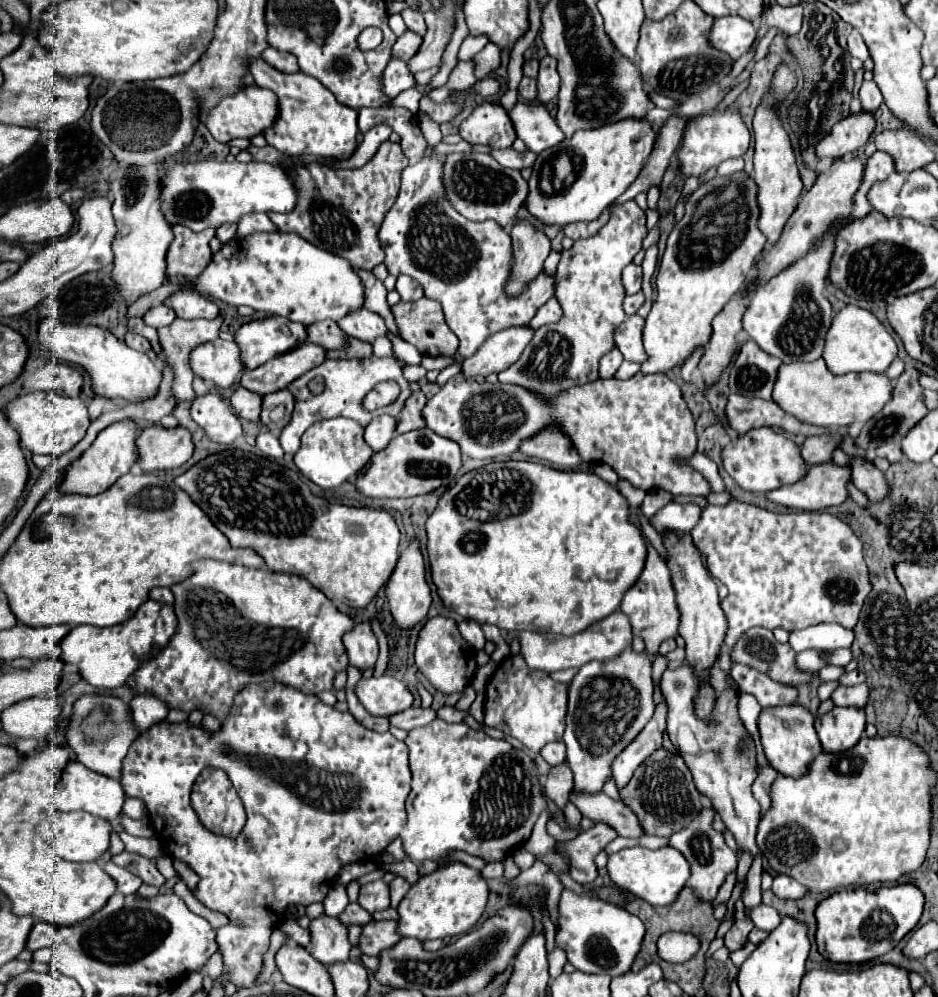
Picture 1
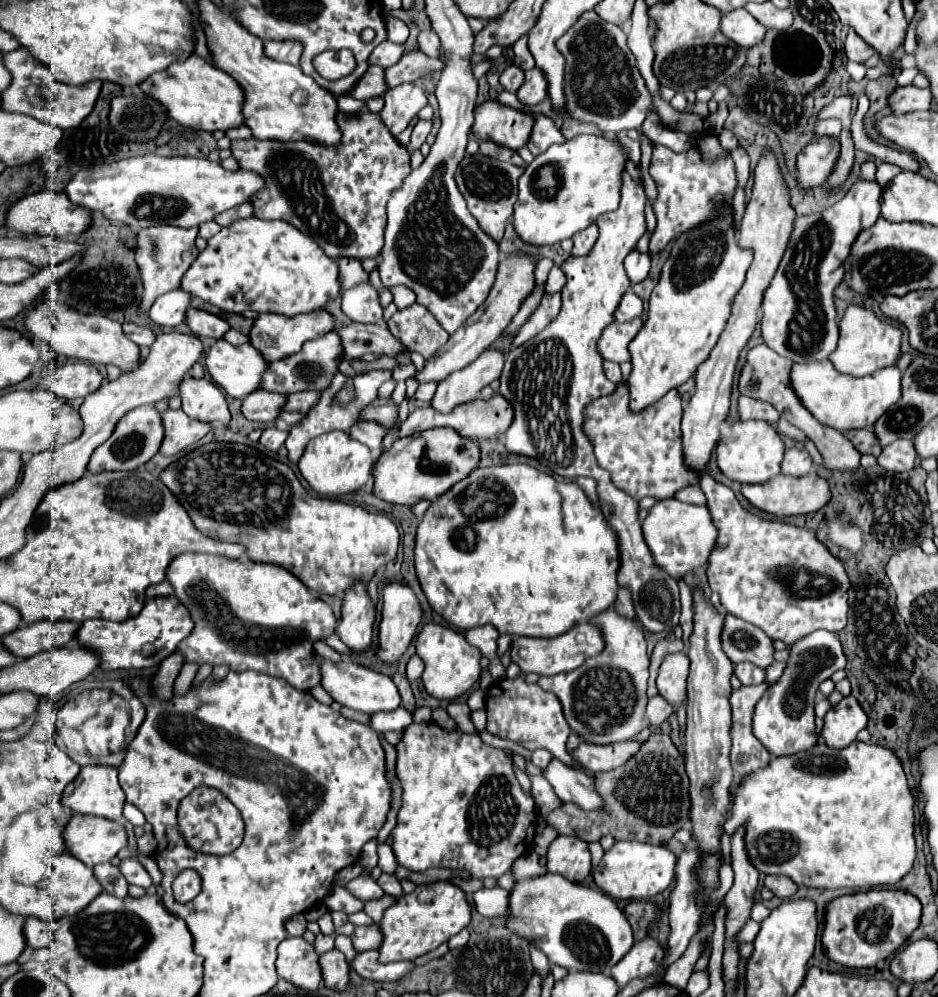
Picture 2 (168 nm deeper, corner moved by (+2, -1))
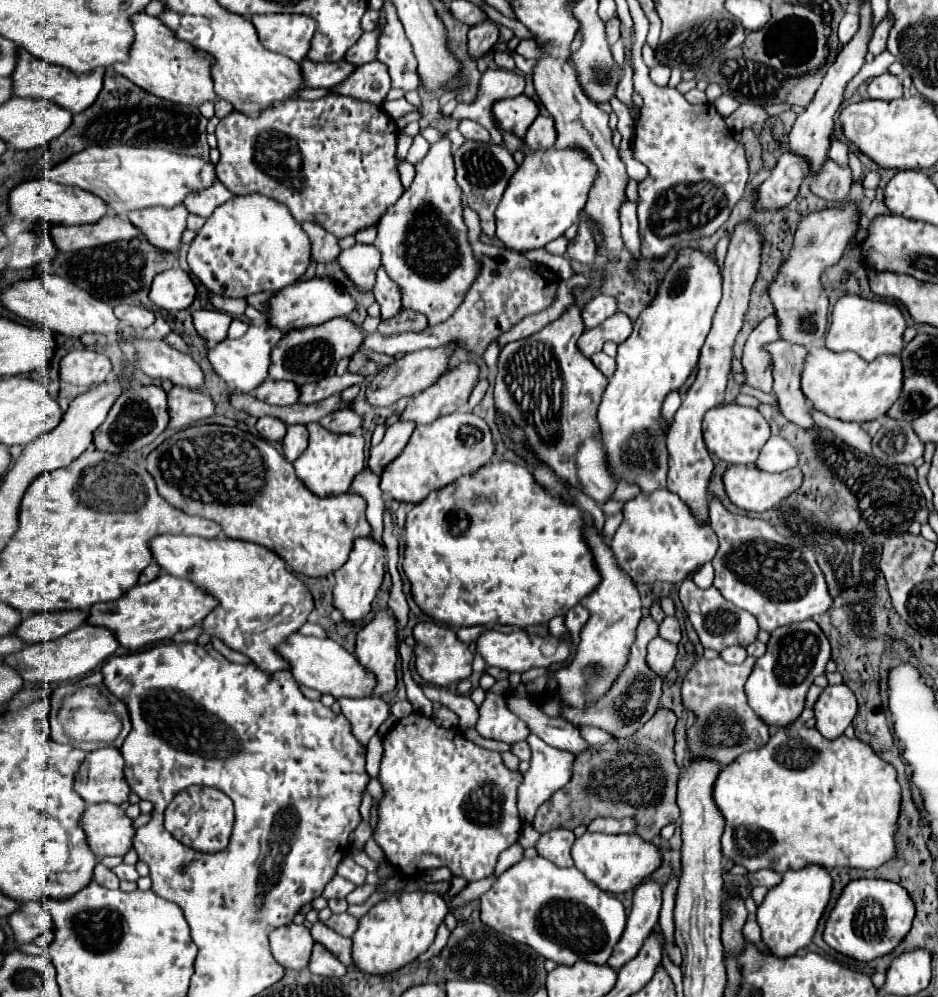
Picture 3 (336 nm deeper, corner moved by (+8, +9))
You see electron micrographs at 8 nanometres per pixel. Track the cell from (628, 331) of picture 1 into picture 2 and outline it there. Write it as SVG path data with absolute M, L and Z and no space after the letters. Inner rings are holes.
M631 319L629 323L617 323L613 321L601 335L599 339L599 353L603 355L603 359L615 361L615 363L625 363L631 359L629 355L629 341L637 335L637 331L641 329L641 319Z

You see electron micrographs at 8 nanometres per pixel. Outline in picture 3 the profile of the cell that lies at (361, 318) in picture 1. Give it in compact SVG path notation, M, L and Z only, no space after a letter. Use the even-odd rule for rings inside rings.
M355 243L353 247L343 249L339 253L339 263L345 269L345 273L351 277L351 281L357 285L357 289L373 291L375 273L381 265L381 257L375 245Z

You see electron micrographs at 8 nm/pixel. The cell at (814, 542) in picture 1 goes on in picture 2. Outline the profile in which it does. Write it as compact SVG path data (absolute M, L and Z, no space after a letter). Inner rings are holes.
M707 471L701 473L699 487L707 497L707 509L719 531L717 543L709 555L707 579L711 589L721 595L721 605L727 613L761 627L771 639L781 639L787 645L793 645L797 639L803 639L817 629L827 629L833 633L845 629L849 613L847 591L851 589L851 581L847 577L843 561L831 555L825 543L819 541L817 529L763 519L761 515L743 509L735 493L729 487L717 483Z

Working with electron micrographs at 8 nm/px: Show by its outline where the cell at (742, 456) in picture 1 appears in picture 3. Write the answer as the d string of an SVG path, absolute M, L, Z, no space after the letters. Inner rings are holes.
M721 403L707 411L703 419L703 437L707 449L729 465L755 465L759 449L771 437L769 423L755 407L743 407L737 403Z

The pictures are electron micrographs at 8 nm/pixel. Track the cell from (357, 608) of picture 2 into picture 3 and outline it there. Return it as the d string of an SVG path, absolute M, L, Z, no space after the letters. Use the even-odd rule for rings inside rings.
M359 537L353 541L353 551L349 555L349 561L337 569L335 575L335 609L339 609L343 613L343 617L347 621L359 621L363 619L369 611L371 611L371 601L375 599L377 589L381 587L383 575L385 575L385 565L387 565L387 557L385 557L385 547L375 541L375 537Z

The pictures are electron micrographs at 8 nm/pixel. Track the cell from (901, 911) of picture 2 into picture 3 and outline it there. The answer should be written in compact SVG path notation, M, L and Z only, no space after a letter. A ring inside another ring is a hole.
M855 879L837 899L837 905L825 923L823 939L831 949L847 957L873 961L889 955L903 941L911 929L913 917L915 905L901 885L885 879Z

